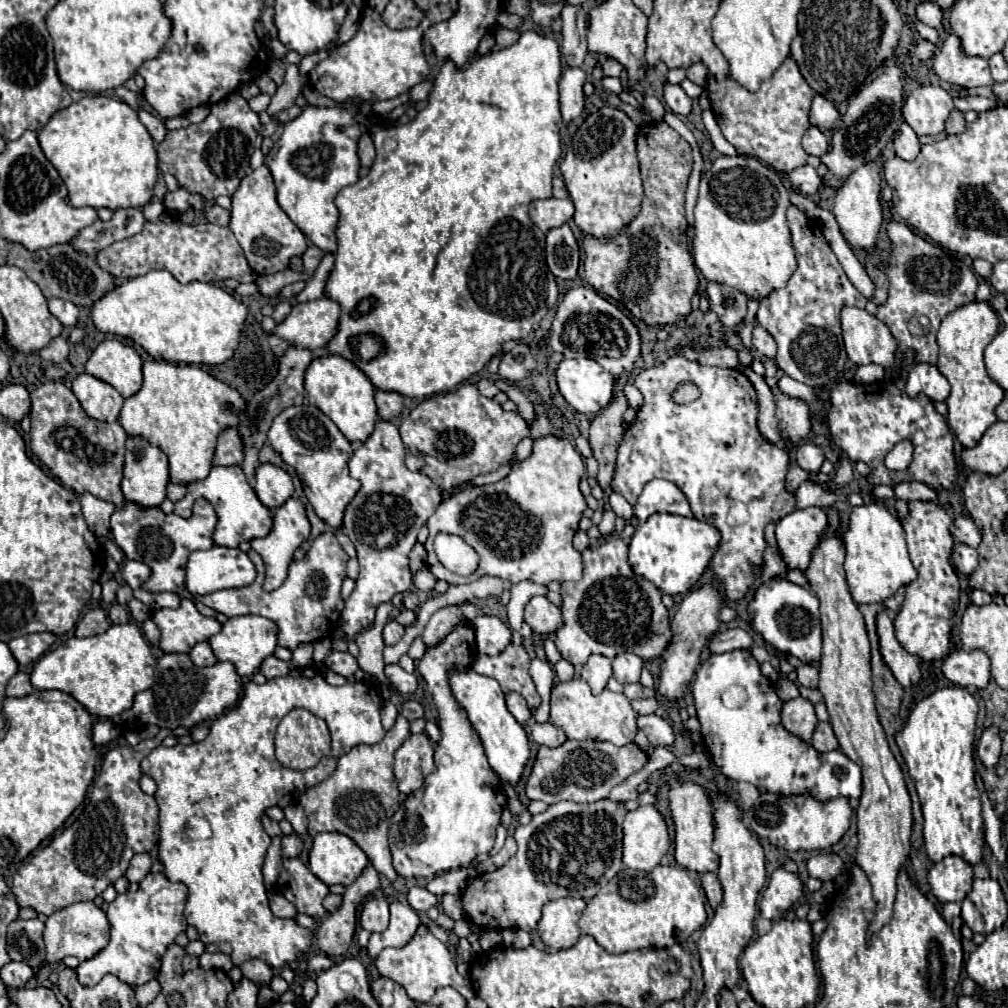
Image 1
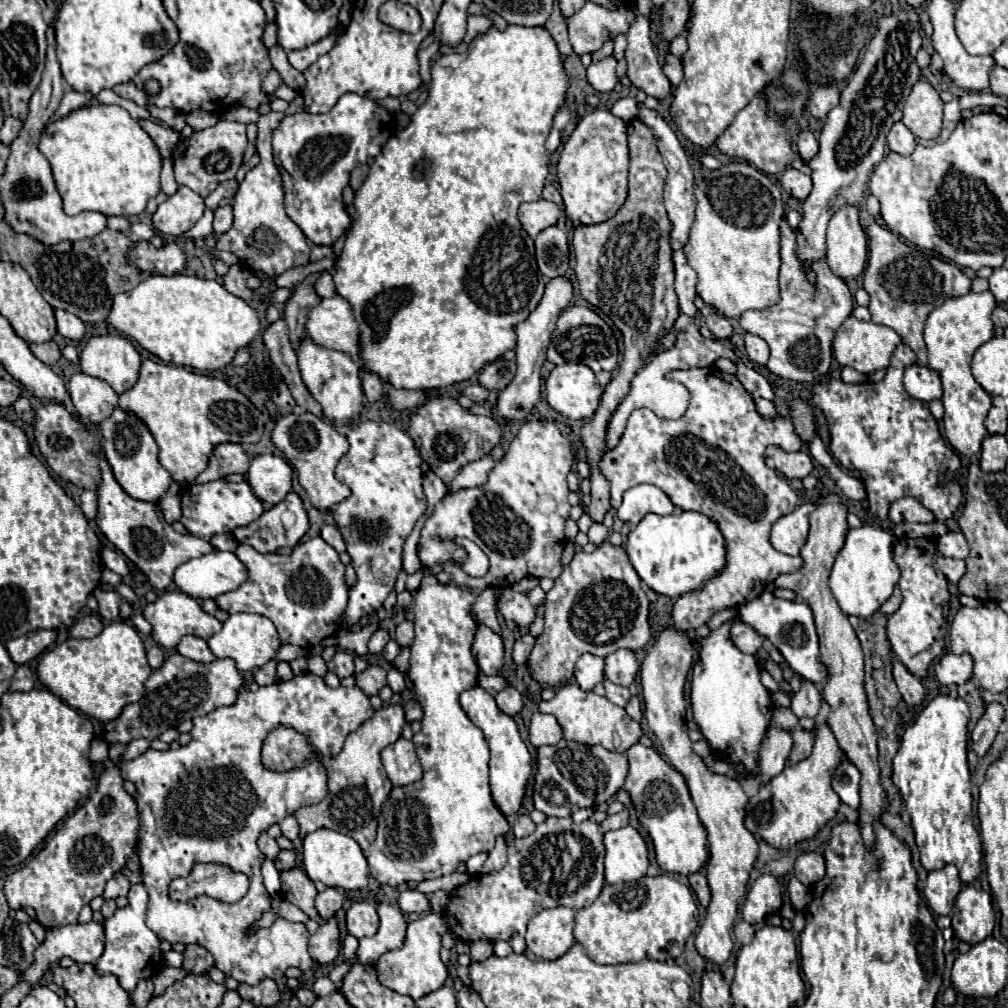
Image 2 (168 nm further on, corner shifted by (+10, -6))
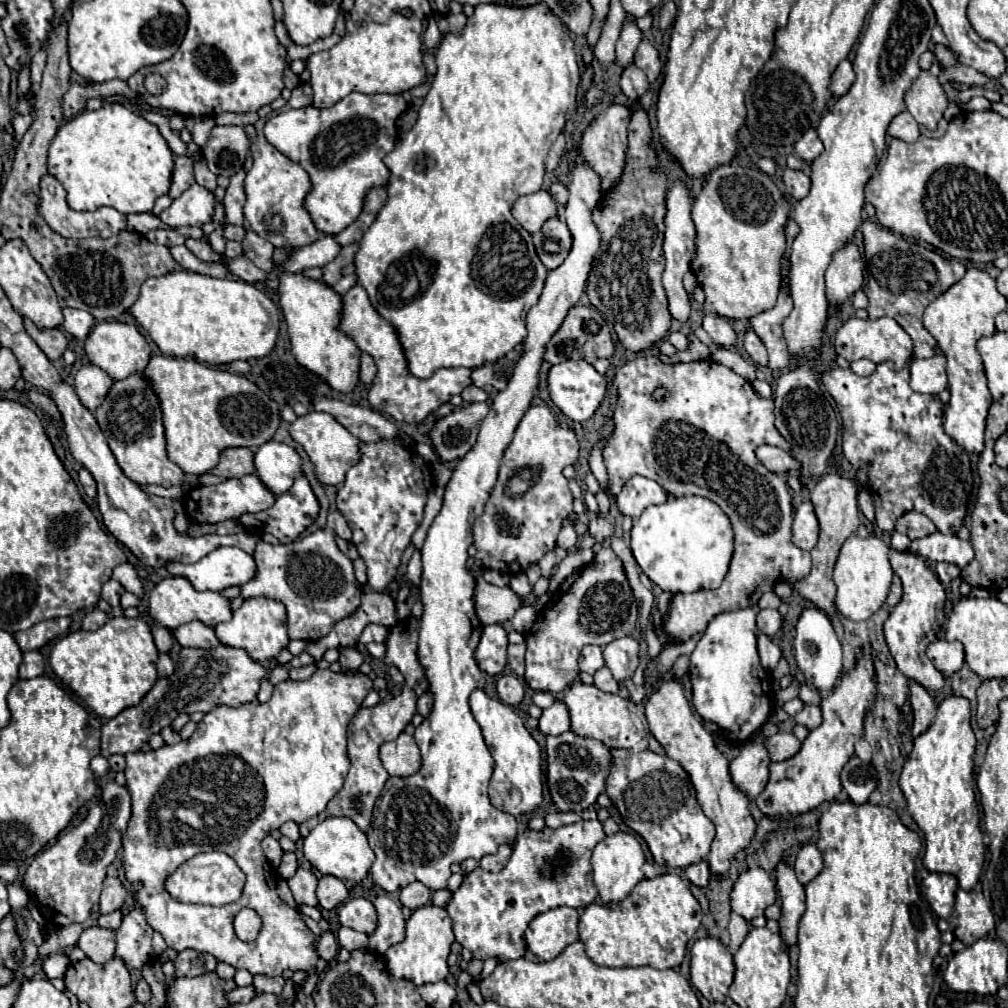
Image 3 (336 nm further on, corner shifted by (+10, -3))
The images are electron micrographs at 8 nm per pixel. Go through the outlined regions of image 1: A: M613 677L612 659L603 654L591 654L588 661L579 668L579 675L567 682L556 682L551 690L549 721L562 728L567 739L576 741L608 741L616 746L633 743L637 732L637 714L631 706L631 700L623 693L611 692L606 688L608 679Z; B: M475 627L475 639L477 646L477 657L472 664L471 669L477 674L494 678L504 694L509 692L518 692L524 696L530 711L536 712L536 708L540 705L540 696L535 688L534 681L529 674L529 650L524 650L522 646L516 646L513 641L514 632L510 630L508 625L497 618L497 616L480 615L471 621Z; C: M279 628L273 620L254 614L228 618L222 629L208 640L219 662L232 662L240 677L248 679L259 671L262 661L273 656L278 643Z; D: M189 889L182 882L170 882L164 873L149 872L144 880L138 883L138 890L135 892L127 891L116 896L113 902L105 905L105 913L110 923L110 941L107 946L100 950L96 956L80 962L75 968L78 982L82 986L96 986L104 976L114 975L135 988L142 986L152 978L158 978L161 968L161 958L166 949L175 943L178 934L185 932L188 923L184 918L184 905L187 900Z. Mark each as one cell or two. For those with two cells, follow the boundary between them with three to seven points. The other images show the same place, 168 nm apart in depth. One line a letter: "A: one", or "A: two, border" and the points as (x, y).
A: two, border (578, 675), (594, 693), (598, 693), (605, 688)
B: two, border (512, 641), (496, 655), (477, 655)
C: one
D: one

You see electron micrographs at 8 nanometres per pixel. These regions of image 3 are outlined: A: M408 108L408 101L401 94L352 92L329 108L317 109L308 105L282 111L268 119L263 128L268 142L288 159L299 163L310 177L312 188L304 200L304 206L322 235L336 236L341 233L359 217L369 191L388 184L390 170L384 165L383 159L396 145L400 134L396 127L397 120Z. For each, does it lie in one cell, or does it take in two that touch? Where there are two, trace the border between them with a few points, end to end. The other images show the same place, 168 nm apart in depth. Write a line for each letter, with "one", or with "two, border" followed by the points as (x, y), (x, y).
A: one

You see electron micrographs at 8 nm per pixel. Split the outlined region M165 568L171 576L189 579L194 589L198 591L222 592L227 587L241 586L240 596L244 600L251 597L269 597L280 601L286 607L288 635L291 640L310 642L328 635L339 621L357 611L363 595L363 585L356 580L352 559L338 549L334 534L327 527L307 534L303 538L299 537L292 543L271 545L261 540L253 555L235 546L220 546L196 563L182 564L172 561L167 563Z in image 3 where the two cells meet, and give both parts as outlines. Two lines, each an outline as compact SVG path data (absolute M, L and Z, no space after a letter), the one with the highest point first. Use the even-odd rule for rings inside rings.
M325 527L298 538L292 543L271 545L261 540L254 551L253 557L257 571L255 577L241 586L240 596L269 597L280 601L286 607L289 639L300 639L307 642L316 641L325 635L345 617L356 612L363 595L363 585L356 580L352 559L347 557L336 544L334 534Z
M220 546L192 564L172 561L167 563L165 568L168 569L171 576L182 576L189 579L194 589L198 591L216 592L222 592L227 587L245 585L255 577L257 571L253 555L249 555L246 551L235 546Z

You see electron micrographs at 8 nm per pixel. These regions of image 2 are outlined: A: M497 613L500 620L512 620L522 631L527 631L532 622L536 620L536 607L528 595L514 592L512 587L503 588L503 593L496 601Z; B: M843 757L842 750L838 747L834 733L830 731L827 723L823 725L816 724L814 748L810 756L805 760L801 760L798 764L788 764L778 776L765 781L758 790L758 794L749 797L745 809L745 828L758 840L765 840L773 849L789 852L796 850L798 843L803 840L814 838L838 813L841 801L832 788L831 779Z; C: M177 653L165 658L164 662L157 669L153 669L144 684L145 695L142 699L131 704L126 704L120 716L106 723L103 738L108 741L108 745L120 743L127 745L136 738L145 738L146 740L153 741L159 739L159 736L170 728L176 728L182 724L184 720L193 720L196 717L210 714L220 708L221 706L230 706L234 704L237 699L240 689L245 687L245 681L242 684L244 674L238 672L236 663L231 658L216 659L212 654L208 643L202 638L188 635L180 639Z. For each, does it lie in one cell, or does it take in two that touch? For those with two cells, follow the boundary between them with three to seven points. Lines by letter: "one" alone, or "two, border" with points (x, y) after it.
A: one
B: one
C: two, border (177, 653), (179, 652), (200, 663), (208, 663), (217, 659)

